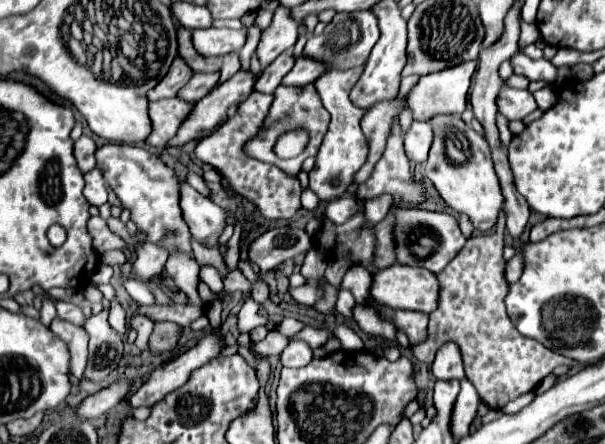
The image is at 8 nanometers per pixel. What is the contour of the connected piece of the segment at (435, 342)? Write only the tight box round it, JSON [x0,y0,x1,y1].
[410,208,574,410]

